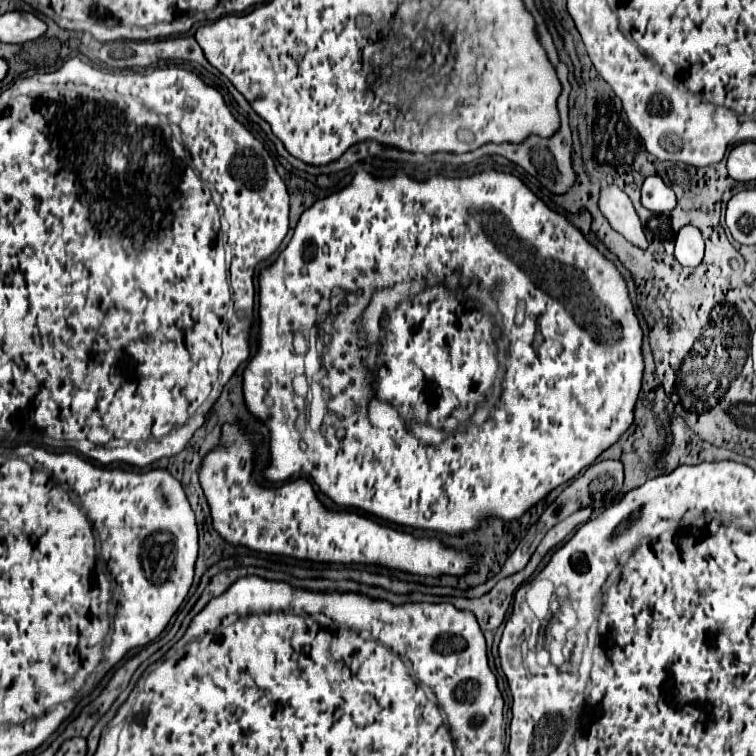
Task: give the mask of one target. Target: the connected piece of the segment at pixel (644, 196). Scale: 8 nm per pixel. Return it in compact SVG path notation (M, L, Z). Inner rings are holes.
M649 176L641 188L641 204L653 214L671 212L675 208L675 192L663 184L659 176Z

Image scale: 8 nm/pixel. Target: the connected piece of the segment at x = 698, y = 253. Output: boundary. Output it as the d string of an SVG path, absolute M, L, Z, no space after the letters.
M685 226L679 230L677 240L675 240L675 258L683 264L683 266L699 266L703 260L703 236L701 230L693 228L693 226Z

